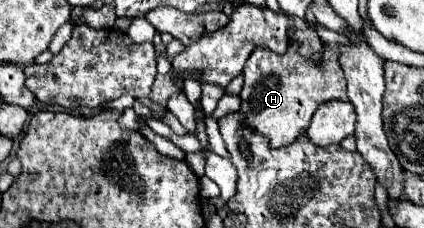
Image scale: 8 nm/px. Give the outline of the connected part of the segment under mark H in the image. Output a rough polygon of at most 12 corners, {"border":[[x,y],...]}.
{"border":[[290,42],[244,66],[246,124],[288,146],[320,104],[348,100],[340,52]]}

